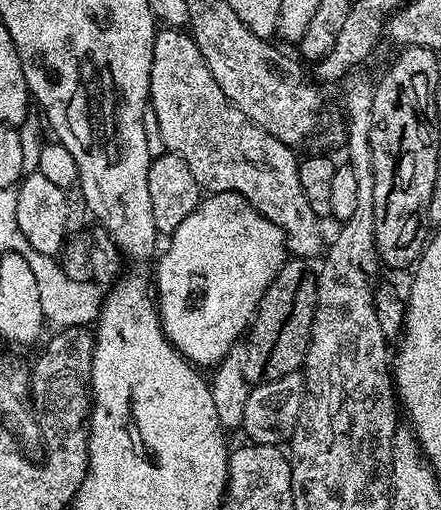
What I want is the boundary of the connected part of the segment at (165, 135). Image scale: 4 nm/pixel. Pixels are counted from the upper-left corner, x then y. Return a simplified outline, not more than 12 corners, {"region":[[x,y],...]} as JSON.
{"region":[[156,31],[150,113],[201,191],[241,194],[295,257],[326,250],[293,147]]}

